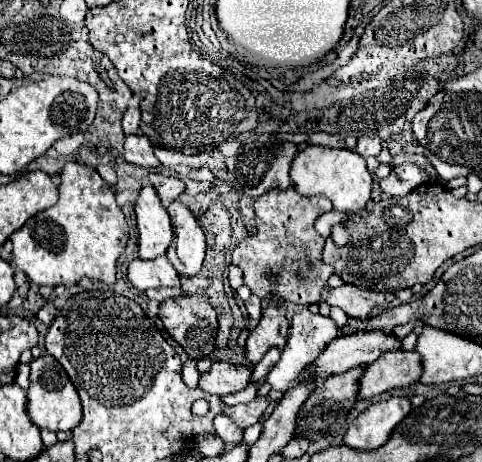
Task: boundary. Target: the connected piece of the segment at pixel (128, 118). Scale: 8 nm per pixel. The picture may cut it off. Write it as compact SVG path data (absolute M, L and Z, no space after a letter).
M128 108L124 112L122 128L126 134L138 134L138 130L140 130L140 110L138 108Z

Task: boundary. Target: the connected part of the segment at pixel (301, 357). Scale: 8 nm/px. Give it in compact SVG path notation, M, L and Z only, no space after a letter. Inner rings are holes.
M302 310L302 312L294 314L292 320L290 320L288 344L286 344L286 348L282 352L282 358L270 368L270 372L266 376L266 382L274 390L288 390L298 380L298 376L304 372L304 368L310 364L310 360L314 360L324 350L324 346L330 340L334 340L336 336L338 336L338 326L336 326L336 322L330 316L312 314L310 310Z

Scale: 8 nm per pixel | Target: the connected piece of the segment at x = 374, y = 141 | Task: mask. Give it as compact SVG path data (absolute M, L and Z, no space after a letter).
M360 136L356 142L356 154L362 158L366 156L378 156L382 150L382 140L378 136Z

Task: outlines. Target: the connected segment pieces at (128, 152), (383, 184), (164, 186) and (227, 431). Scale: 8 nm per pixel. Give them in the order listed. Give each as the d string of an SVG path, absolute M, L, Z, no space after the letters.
M126 136L126 140L124 140L124 158L126 158L126 162L130 162L134 166L142 166L142 168L160 166L158 158L154 156L152 144L146 136Z
M402 164L394 168L390 176L380 180L380 188L390 196L406 196L424 182L428 182L428 174L424 170L414 164Z
M150 174L148 178L164 204L176 200L184 190L184 182L178 178L170 178L170 176L162 176L162 174Z
M226 412L216 414L216 418L214 418L214 432L216 432L216 436L220 436L224 442L238 444L238 442L242 440L242 428L236 426L236 422L234 422Z

